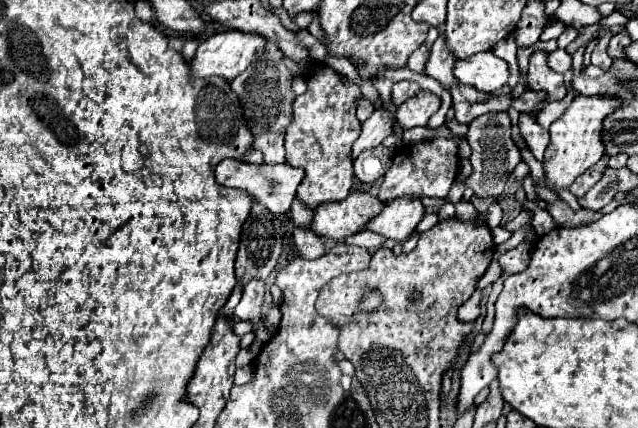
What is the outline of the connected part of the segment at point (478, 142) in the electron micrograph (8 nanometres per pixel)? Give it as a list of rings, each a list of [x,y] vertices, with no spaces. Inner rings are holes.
[[[487,112],[477,116],[477,120],[473,120],[469,124],[469,132],[465,136],[465,140],[471,146],[471,164],[473,164],[473,174],[469,176],[469,180],[465,184],[454,182],[447,196],[449,202],[456,204],[461,200],[465,188],[471,188],[479,198],[497,198],[503,192],[503,186],[507,182],[507,176],[513,172],[513,168],[521,162],[521,152],[519,148],[513,144],[511,136],[511,118],[507,112]]]

